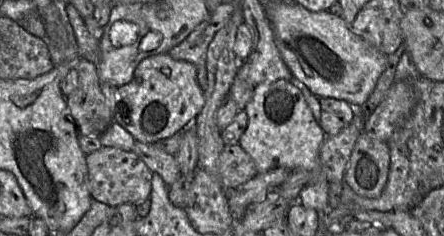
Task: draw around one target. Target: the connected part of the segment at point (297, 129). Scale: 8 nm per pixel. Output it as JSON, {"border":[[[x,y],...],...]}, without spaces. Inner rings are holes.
{"border":[[[283,79],[261,83],[254,88],[253,96],[247,103],[245,111],[249,122],[240,137],[239,145],[254,160],[258,173],[282,167],[288,170],[303,168],[316,174],[315,182],[300,191],[298,202],[306,208],[325,212],[328,209],[329,183],[321,173],[319,158],[325,132],[315,120],[302,91],[291,81]]]}

